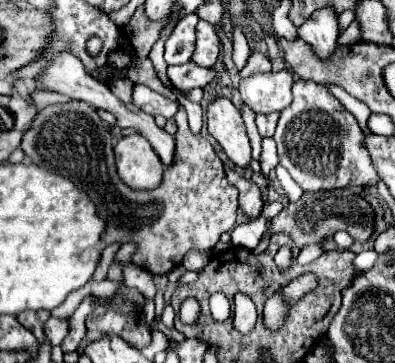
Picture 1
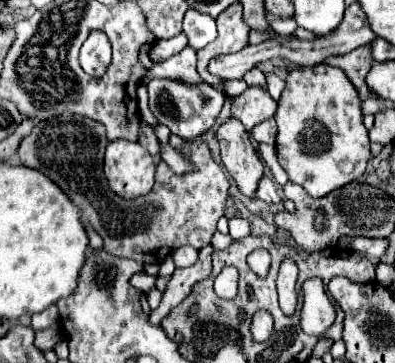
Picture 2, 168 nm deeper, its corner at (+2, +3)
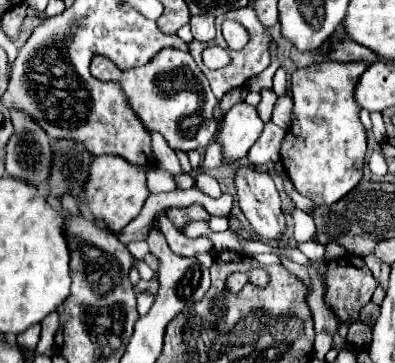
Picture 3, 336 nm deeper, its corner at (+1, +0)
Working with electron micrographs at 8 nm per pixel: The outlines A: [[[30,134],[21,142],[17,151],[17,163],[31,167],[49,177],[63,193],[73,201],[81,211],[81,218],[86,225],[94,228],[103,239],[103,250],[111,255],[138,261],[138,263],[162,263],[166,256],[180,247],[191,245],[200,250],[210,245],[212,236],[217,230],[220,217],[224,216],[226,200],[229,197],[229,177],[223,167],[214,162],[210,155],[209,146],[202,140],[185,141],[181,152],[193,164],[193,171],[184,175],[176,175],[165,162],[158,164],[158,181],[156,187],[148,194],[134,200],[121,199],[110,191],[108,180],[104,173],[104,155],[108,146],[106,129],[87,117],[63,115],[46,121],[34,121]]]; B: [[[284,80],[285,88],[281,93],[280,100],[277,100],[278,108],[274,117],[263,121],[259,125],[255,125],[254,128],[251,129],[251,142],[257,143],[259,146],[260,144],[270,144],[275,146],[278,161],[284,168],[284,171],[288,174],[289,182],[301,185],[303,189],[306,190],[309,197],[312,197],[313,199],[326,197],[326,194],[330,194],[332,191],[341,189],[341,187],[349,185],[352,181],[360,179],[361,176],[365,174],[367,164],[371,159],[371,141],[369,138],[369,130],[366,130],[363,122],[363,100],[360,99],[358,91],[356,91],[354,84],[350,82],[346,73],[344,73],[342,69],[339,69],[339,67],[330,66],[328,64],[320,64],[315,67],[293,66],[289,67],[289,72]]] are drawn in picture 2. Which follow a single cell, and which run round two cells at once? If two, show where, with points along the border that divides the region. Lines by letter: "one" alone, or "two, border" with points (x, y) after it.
A: one
B: two, border (274, 118), (277, 126), (274, 139), (275, 145)

